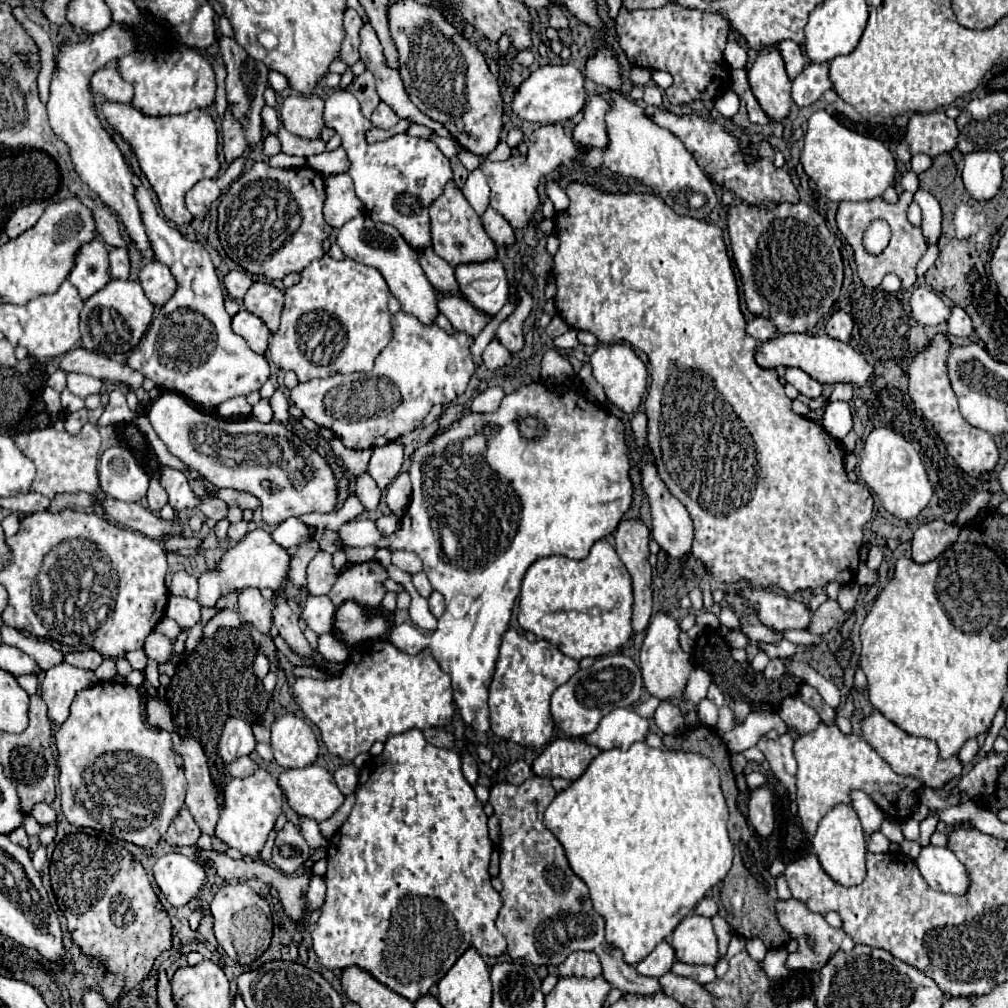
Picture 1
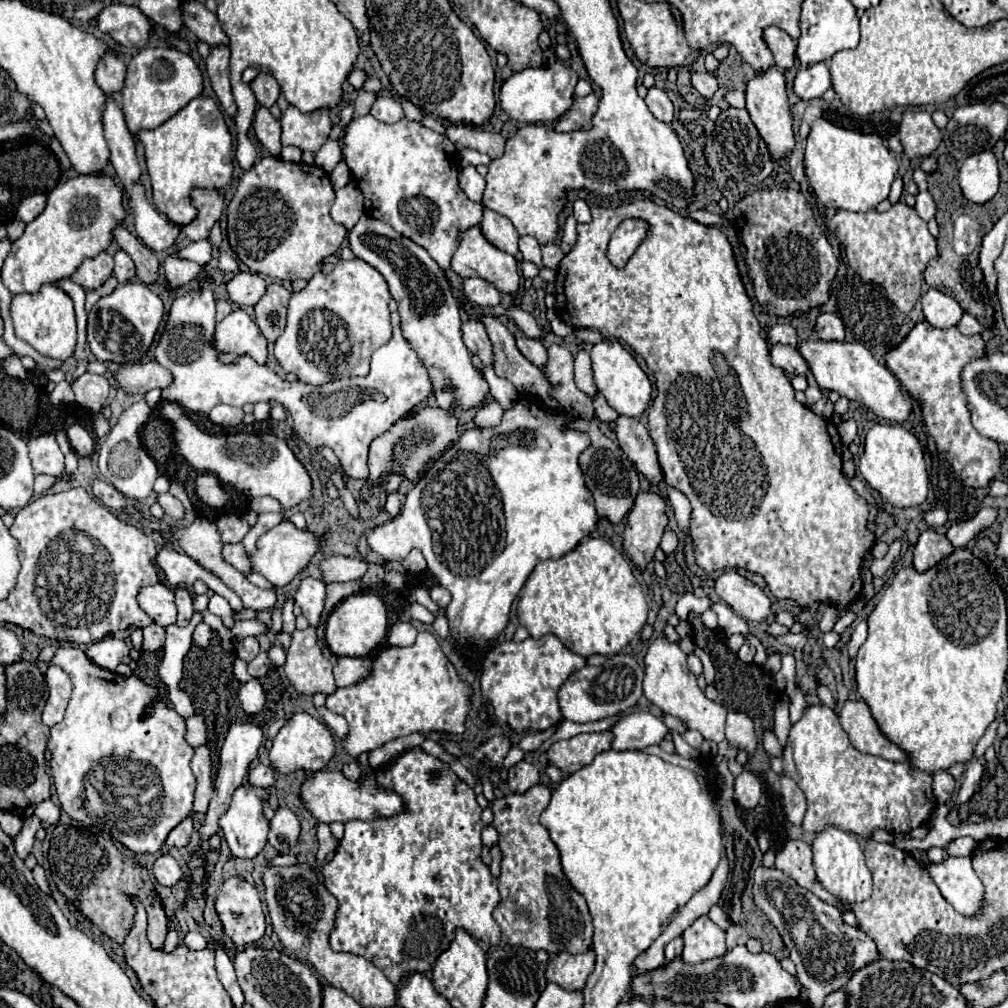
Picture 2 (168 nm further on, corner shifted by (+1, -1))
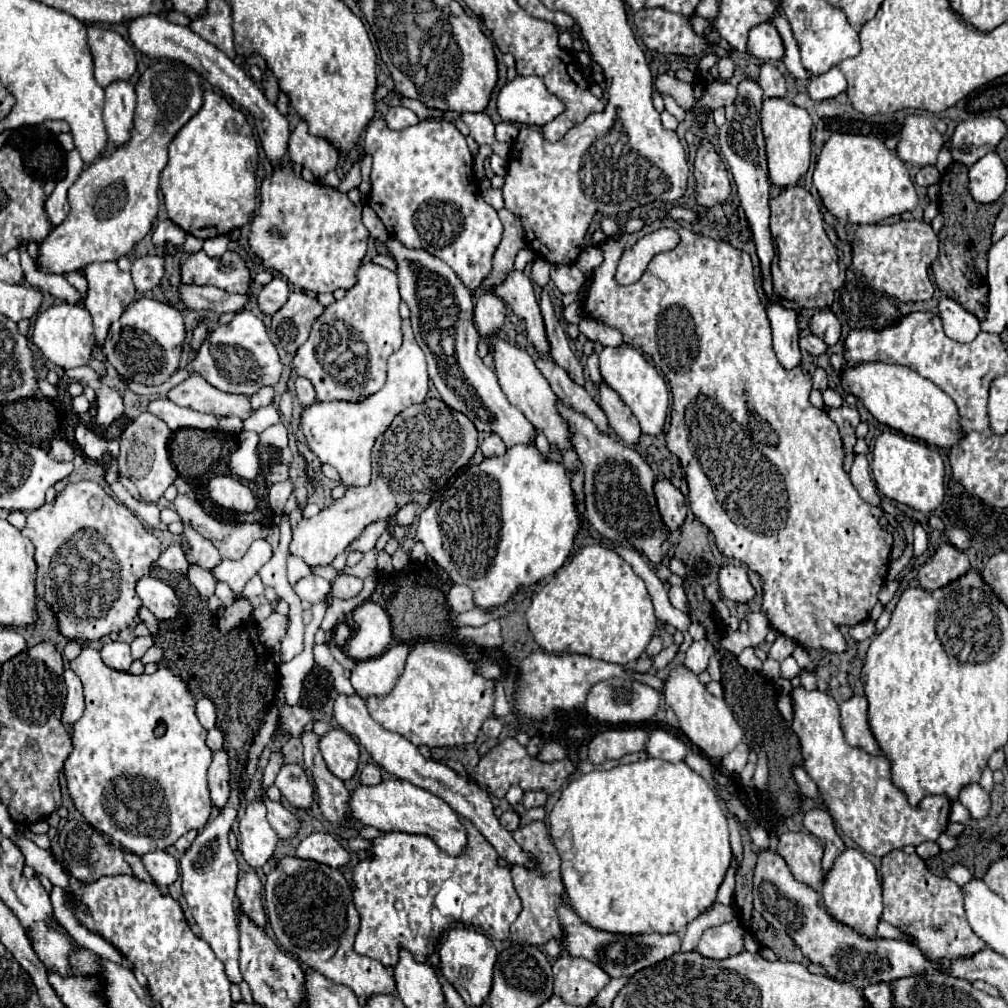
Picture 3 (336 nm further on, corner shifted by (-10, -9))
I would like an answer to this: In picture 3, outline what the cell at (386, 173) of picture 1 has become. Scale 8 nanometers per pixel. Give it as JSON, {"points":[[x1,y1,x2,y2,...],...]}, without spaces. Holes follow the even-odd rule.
{"points":[[373,119,365,131,365,151,373,155,373,169,369,175,371,191,367,205,379,215,385,229,409,249,425,249,427,253,443,259,465,283,467,289,479,287,479,283,491,273,493,253,501,241,503,225,497,211,487,205,477,191,473,157,465,143,465,137,451,121,419,121,403,131,393,131,383,119]]}

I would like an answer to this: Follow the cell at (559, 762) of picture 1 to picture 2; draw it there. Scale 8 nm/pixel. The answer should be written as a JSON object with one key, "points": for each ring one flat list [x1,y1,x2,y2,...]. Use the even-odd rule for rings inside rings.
{"points":[[608,731,604,733,582,733,576,737,570,737,566,741,556,741,546,757,550,765,560,767,564,773,572,775,576,771,580,771,582,767,590,765,592,759,602,753,608,751,608,743,612,743,612,735,608,735]]}

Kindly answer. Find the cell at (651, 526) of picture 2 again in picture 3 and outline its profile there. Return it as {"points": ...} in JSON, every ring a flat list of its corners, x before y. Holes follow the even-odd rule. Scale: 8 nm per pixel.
{"points":[[659,479,655,481,655,497,669,531,679,529,687,517,687,501,683,493,669,479]]}

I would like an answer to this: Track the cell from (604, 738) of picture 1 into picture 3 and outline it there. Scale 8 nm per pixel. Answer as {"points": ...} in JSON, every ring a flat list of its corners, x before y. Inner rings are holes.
{"points":[[655,729,647,743,647,755,669,761,669,763,681,763,687,755,687,745,679,737,663,729]]}

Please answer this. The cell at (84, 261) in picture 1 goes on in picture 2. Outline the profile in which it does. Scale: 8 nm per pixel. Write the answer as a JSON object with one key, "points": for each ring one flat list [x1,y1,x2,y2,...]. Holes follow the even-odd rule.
{"points":[[98,253,96,257,86,259,76,273,72,275,72,281,78,283,84,291,94,291,98,287,102,287,110,275,112,275,112,267,114,267,114,259,108,253]]}

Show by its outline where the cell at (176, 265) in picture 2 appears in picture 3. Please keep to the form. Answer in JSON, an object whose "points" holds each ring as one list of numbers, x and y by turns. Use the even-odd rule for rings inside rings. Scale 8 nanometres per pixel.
{"points":[[201,249,181,265,181,281,185,285,213,285,229,293,247,293,251,271,235,251,225,251,213,259]]}

